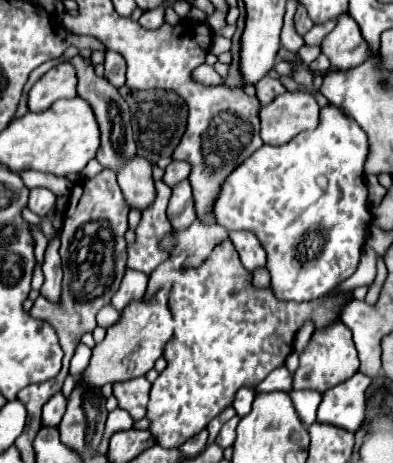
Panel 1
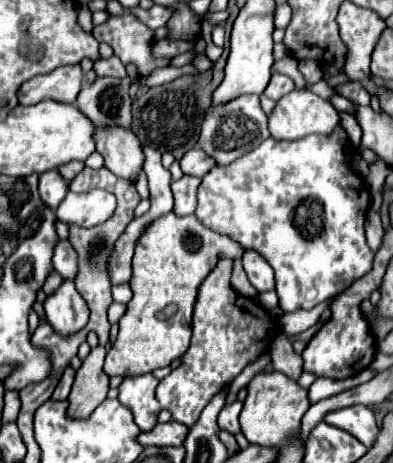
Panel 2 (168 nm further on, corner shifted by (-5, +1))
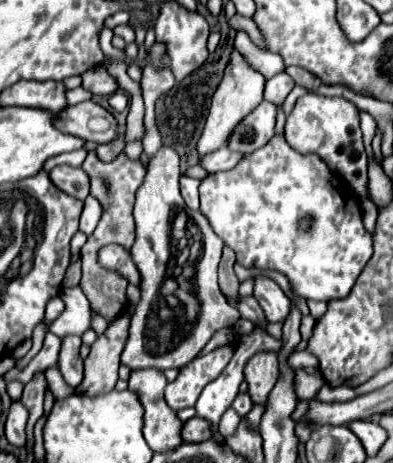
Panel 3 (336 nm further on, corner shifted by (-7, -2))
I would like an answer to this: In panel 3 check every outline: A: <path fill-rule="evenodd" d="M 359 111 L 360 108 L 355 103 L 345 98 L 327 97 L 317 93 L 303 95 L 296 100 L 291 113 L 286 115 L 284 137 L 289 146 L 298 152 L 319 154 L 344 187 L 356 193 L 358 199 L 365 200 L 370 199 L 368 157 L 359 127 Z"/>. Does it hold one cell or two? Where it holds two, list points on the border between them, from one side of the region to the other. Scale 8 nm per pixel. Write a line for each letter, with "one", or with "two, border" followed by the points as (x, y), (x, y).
A: one

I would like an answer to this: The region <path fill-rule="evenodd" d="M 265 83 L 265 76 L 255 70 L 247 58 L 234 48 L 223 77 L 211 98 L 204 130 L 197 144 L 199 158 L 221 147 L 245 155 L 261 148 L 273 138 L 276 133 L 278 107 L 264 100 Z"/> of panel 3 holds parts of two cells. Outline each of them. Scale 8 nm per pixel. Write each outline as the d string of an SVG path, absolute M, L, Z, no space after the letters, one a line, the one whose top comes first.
M234 48L223 72L223 77L221 77L219 85L211 98L210 110L204 124L204 130L197 144L199 158L204 154L209 154L224 147L232 129L235 129L240 120L243 120L243 117L254 111L254 108L264 99L265 83L265 76L255 70L249 64L247 58L237 48Z
M263 99L232 129L224 147L245 155L267 144L276 133L277 111L275 104Z

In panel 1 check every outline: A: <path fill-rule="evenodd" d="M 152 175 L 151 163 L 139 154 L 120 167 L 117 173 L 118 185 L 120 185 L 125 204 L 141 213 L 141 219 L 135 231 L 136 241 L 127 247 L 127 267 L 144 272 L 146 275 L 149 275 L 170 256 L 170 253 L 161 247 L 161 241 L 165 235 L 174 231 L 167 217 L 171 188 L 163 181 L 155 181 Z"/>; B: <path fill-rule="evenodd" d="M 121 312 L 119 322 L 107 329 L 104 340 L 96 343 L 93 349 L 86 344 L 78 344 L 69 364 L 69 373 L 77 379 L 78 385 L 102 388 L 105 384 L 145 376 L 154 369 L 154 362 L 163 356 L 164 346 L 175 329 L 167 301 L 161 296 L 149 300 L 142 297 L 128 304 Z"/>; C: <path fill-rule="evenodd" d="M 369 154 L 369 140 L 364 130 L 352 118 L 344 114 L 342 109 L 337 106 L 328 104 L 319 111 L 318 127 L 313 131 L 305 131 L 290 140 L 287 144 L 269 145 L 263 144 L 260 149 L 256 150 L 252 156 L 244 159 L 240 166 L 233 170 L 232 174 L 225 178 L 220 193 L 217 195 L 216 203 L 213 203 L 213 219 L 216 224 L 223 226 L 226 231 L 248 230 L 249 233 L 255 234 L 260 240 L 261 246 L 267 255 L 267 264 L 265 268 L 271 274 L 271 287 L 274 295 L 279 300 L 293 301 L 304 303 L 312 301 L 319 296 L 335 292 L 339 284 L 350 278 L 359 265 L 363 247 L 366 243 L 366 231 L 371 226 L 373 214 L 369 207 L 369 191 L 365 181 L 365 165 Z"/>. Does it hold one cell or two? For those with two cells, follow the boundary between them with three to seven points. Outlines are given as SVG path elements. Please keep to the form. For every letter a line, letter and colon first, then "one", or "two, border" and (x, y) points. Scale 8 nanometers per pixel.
A: two, border (155, 181), (155, 198), (149, 206), (140, 212)
B: two, border (92, 349), (89, 361), (77, 379)
C: one

